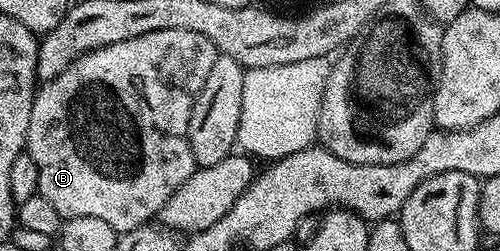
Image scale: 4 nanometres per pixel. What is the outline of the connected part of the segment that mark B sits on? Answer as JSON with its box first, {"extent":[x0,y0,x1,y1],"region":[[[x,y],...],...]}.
{"extent":[25,30,216,234],"region":[[[153,30],[153,34],[141,34],[141,38],[129,38],[129,42],[113,42],[113,46],[87,52],[74,60],[61,74],[57,74],[57,78],[46,81],[35,93],[33,110],[29,114],[29,130],[25,149],[33,158],[33,162],[37,162],[38,195],[49,198],[53,210],[57,210],[57,214],[63,220],[101,218],[109,222],[109,226],[113,226],[113,230],[120,234],[150,225],[154,221],[151,219],[154,216],[156,219],[162,213],[165,202],[173,198],[175,191],[196,170],[193,150],[189,146],[187,137],[189,118],[201,86],[205,86],[205,78],[209,78],[209,70],[213,70],[216,55],[213,42],[209,42],[209,38],[201,34],[195,34],[193,30]]]}

